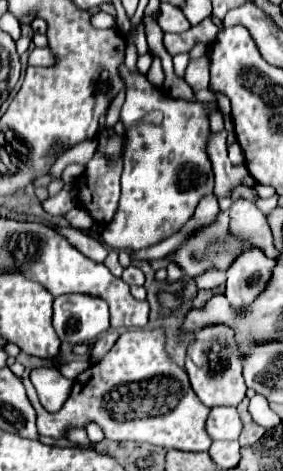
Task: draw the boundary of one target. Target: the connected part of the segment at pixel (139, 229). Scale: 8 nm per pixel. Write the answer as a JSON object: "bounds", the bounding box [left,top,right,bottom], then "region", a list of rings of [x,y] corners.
{"bounds":[101,74,215,250],"region":[[[125,74],[125,104],[121,108],[121,122],[125,124],[125,168],[121,176],[121,200],[113,222],[105,224],[101,240],[113,250],[141,250],[157,244],[163,238],[179,232],[185,222],[193,216],[199,200],[213,192],[213,170],[207,160],[207,138],[209,138],[209,118],[207,112],[215,108],[213,104],[173,100],[161,90],[157,90],[143,74]]]}

